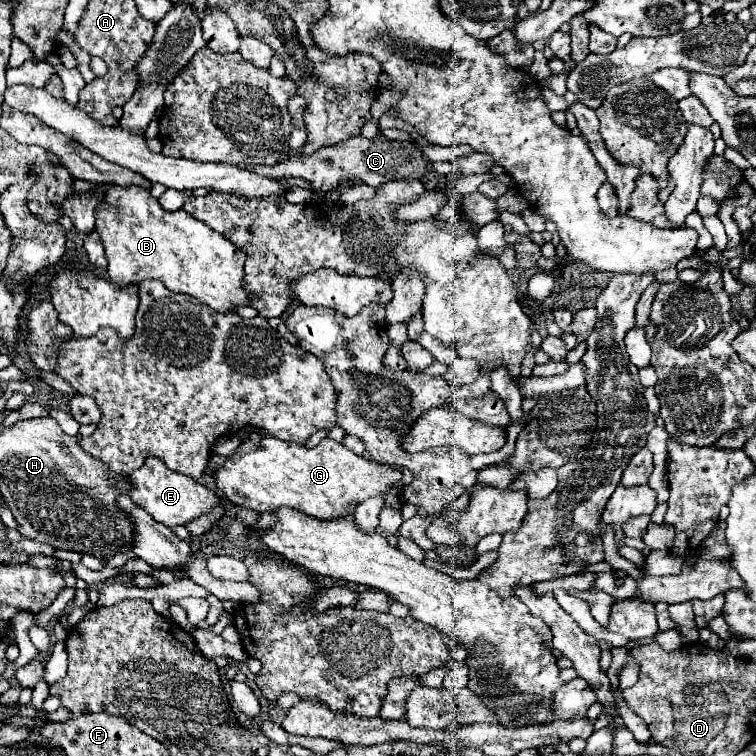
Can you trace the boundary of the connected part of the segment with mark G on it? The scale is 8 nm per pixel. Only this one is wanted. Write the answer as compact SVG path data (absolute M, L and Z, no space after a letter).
M259 432L249 434L215 472L215 486L237 506L255 512L275 512L289 506L319 520L343 518L351 504L379 494L385 496L391 484L399 480L401 472L397 468L365 460L331 438L323 438L315 448L305 448L269 434L259 436Z

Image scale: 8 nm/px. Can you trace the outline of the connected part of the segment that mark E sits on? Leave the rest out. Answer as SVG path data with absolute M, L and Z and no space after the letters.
M147 458L139 470L129 474L129 478L135 484L135 490L129 494L133 502L165 526L175 526L175 524L185 526L191 520L211 512L219 504L219 498L213 490L205 488L203 484L195 482L185 474L169 470L159 458Z

